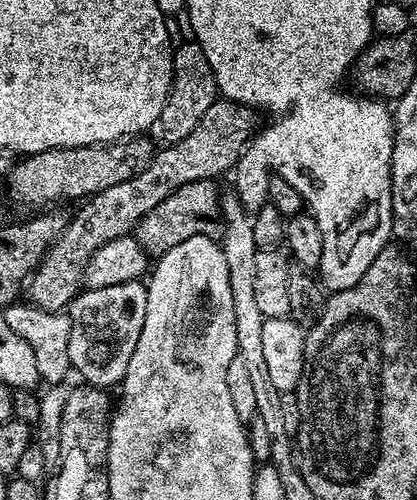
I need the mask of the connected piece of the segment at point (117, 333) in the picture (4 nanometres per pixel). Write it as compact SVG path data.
M137 279L108 288L84 289L69 303L67 313L71 320L71 335L68 356L71 368L79 372L86 385L108 389L124 378L128 361L143 330L147 290L148 287Z

